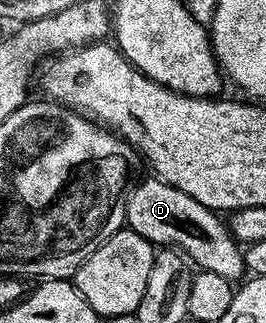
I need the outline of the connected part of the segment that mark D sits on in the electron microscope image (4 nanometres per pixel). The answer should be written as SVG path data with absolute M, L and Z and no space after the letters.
M152 179L141 180L134 188L132 185L125 206L125 224L127 227L154 246L177 249L178 252L188 257L200 271L219 274L219 278L227 278L231 282L240 281L247 272L245 254L242 245L229 231L228 223L218 213L212 212L207 206L203 206L203 202L195 202L195 198L191 198L191 194L183 194L183 190L171 186L166 180Z

